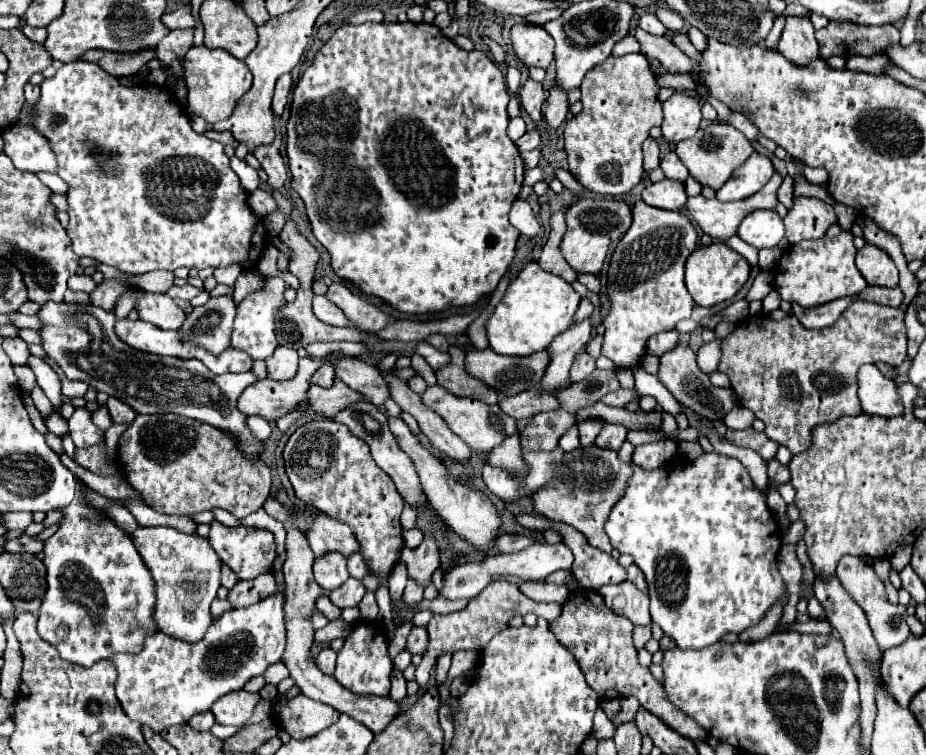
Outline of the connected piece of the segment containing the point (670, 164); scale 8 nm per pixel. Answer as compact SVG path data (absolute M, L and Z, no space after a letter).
M668 152L668 154L662 158L660 168L664 170L664 176L666 176L666 178L680 180L680 182L684 182L684 180L688 178L688 170L682 166L680 158L676 156L676 152Z

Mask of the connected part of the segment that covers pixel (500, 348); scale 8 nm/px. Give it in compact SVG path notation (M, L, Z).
M530 262L508 284L504 298L496 304L484 326L490 348L508 356L528 356L546 350L548 344L570 326L578 304L580 294L566 280L544 272L536 262Z

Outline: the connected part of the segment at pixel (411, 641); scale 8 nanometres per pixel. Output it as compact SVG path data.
M412 628L410 636L408 636L406 650L408 650L410 654L424 654L426 644L428 644L428 634L426 634L426 628Z

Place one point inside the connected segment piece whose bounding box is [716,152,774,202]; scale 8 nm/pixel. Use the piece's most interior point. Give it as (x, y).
(756, 171)

